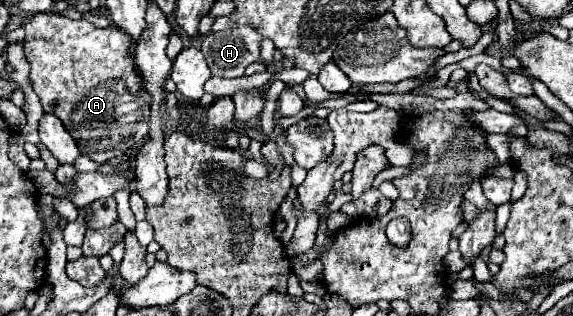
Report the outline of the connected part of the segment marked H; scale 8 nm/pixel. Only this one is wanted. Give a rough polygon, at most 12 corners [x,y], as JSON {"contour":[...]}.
{"contour":[[244,25],[204,35],[212,75],[242,77],[262,35]]}

